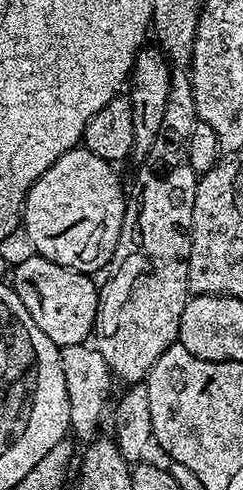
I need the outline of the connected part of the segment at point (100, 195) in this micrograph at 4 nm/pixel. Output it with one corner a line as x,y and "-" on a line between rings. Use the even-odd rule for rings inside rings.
85,148
69,150
28,192
26,202
22,206
21,229
26,230
34,245
37,257
47,258
64,268
72,268
81,274
93,275
94,270
105,271
114,255
114,249
120,236
122,221
126,215
127,191
122,191
122,182
113,165
105,162
100,156

